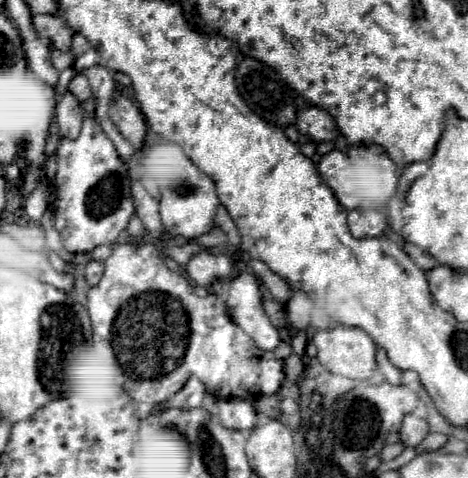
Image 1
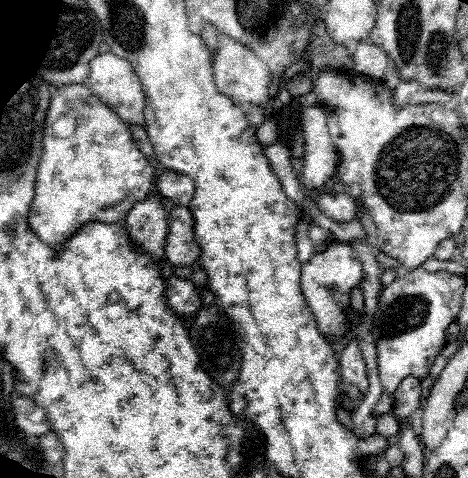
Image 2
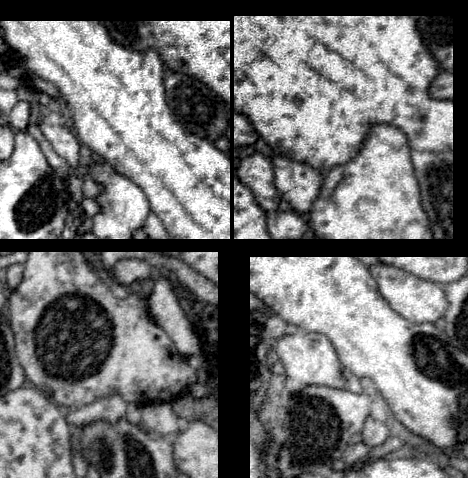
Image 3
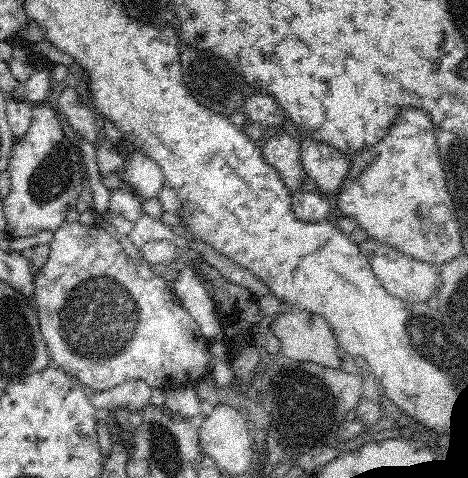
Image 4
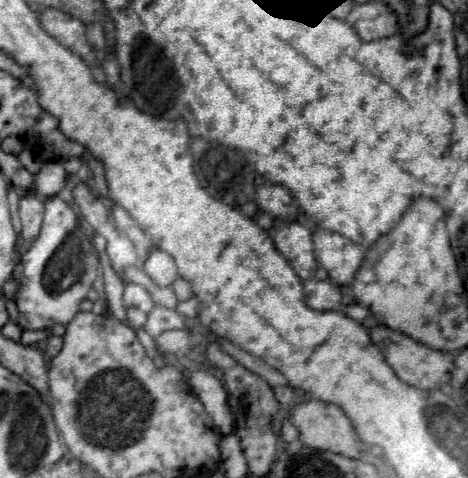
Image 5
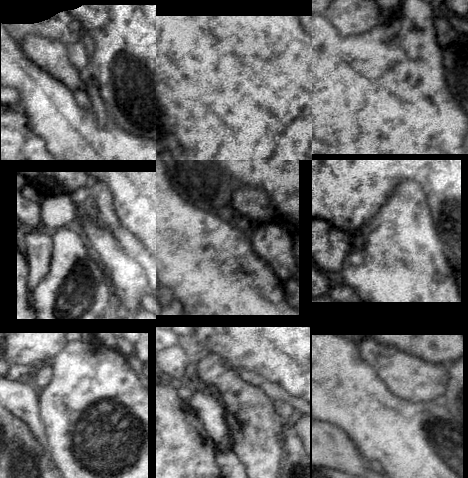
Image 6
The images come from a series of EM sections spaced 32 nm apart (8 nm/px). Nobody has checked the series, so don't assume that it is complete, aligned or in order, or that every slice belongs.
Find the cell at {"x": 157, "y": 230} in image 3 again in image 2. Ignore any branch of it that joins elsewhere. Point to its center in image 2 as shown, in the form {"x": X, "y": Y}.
{"x": 305, "y": 248}

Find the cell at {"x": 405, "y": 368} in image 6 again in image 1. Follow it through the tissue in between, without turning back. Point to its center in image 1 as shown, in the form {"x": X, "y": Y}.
{"x": 466, "y": 297}

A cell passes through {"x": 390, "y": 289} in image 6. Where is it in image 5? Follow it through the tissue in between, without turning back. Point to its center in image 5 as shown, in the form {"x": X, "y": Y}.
{"x": 410, "y": 281}

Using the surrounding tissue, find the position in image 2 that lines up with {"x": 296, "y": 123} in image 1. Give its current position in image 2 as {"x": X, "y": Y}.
{"x": 200, "y": 307}

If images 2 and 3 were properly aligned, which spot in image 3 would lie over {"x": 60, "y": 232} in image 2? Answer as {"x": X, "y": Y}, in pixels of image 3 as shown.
{"x": 374, "y": 136}

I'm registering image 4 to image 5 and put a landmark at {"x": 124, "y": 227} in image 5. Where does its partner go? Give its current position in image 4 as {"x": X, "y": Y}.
{"x": 112, "y": 136}

